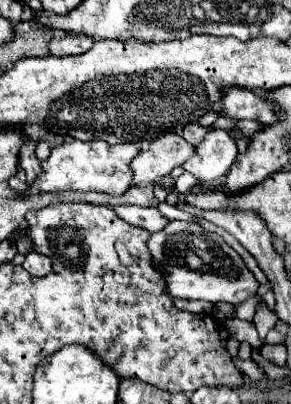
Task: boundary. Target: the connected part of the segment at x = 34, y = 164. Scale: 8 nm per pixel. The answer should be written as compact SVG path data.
M29 140L23 144L23 148L19 152L19 164L27 172L27 184L31 184L31 180L35 180L35 176L39 176L39 168L41 168L41 162L35 156L35 146L37 144L33 140Z

